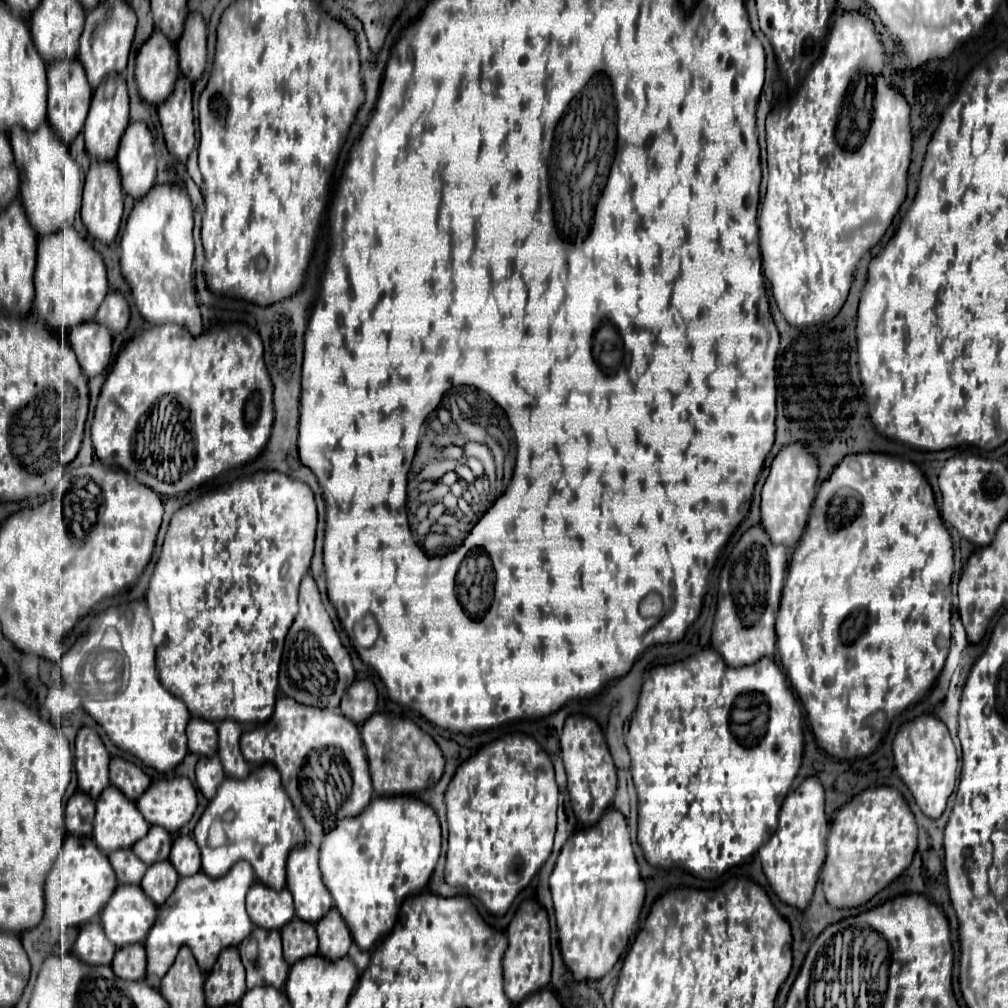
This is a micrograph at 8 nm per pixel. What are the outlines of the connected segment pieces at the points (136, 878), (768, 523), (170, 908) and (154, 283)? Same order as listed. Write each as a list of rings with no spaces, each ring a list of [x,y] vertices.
[[[118,849],[116,853],[110,853],[108,859],[120,885],[140,885],[146,865],[132,853],[132,849]]]
[[[786,445],[772,461],[770,475],[762,489],[760,513],[762,527],[774,545],[794,547],[802,537],[812,501],[816,497],[816,479],[818,479],[816,461],[812,461],[812,457],[808,457],[808,453],[800,449],[800,445]]]
[[[240,861],[240,865],[236,865],[228,877],[220,877],[220,881],[208,881],[204,873],[196,873],[178,881],[172,897],[168,897],[168,901],[158,907],[156,923],[144,943],[148,975],[156,977],[154,989],[158,989],[160,979],[168,973],[182,947],[188,947],[192,951],[202,973],[210,973],[222,949],[238,947],[252,933],[252,921],[244,907],[246,893],[252,885],[254,873],[252,865],[246,861]]]
[[[154,185],[148,197],[136,201],[126,221],[120,245],[120,273],[130,285],[142,319],[150,325],[178,323],[184,325],[192,337],[200,337],[204,333],[204,325],[192,285],[194,241],[188,193],[178,185]]]

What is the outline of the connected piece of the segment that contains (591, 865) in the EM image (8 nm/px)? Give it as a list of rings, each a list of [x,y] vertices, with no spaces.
[[[614,807],[608,809],[608,813],[604,813],[604,817],[600,819],[600,825],[592,825],[592,829],[580,827],[566,841],[550,875],[550,893],[554,901],[558,941],[564,965],[576,981],[600,981],[616,965],[616,961],[628,947],[632,933],[636,933],[638,917],[646,897],[646,887],[640,879],[638,863],[630,843],[630,829],[620,811],[616,811]]]

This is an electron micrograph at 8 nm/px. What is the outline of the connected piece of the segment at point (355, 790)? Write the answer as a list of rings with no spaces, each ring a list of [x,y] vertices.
[[[278,697],[276,711],[270,717],[268,725],[262,725],[250,733],[244,733],[244,737],[240,739],[240,749],[244,753],[244,759],[248,763],[258,763],[258,765],[272,761],[272,765],[276,765],[276,769],[282,775],[286,793],[290,797],[296,797],[296,801],[300,801],[298,773],[308,753],[312,749],[324,749],[324,747],[340,747],[352,775],[350,799],[338,811],[338,819],[356,817],[372,799],[372,781],[370,781],[368,761],[364,757],[364,745],[360,741],[358,725],[352,725],[352,721],[348,721],[346,717],[330,709],[304,709],[304,705],[296,705],[296,701],[292,701],[290,697]]]

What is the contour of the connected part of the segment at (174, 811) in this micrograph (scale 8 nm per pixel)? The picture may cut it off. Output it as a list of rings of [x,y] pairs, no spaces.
[[[188,777],[160,779],[148,787],[148,793],[144,793],[144,797],[140,797],[140,801],[136,801],[136,805],[150,825],[160,825],[166,831],[176,833],[192,819],[192,815],[196,811],[196,789]]]

